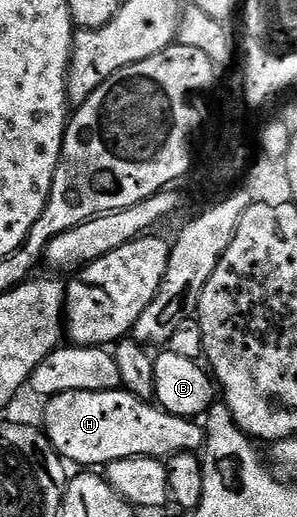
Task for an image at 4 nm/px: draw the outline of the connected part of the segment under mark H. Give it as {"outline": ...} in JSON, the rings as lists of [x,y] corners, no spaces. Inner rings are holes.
{"outline":[[[121,387],[112,391],[64,391],[45,405],[41,428],[58,456],[71,466],[105,467],[129,457],[165,459],[177,453],[198,453],[204,445],[204,429],[197,420],[167,413]]]}

